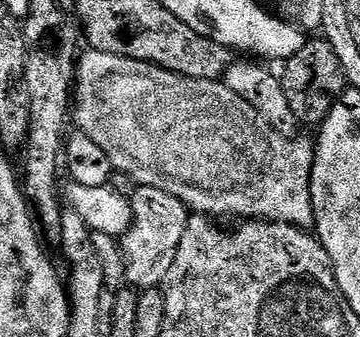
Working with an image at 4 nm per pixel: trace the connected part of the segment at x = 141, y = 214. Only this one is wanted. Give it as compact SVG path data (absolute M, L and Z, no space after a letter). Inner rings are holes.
M137 187L134 192L131 195L133 223L119 239L125 266L124 282L129 287L160 288L171 265L175 265L175 253L179 241L183 241L191 212L185 204L171 197L171 193L163 193L163 189Z

